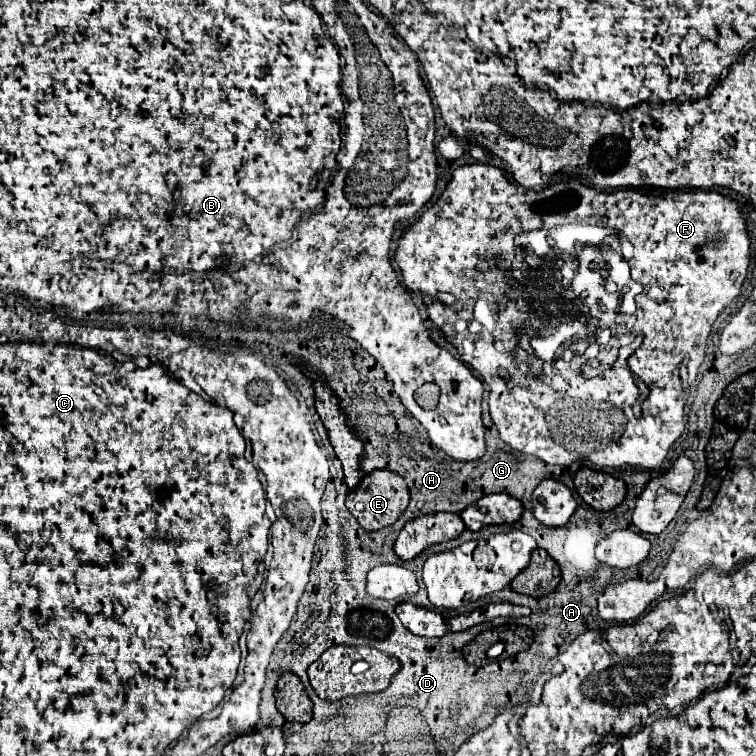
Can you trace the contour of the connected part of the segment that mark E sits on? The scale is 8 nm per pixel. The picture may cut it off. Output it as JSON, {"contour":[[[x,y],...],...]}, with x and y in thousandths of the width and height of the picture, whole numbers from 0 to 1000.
{"contour":[[[503,620],[503,623],[487,626],[476,636],[476,644],[471,649],[460,652],[458,671],[468,681],[468,687],[476,692],[479,700],[500,702],[500,700],[508,700],[508,697],[519,694],[537,676],[540,663],[542,663],[542,647],[534,636],[534,631],[529,631],[529,628],[524,628],[513,620]]]}

